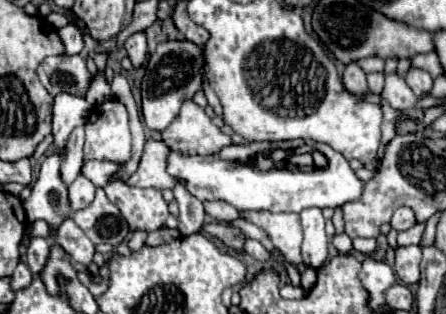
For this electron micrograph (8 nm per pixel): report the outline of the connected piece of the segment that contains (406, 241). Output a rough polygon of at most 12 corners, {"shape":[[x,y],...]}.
{"shape":[[417,222],[413,228],[401,232],[397,244],[419,244],[425,224]]}

